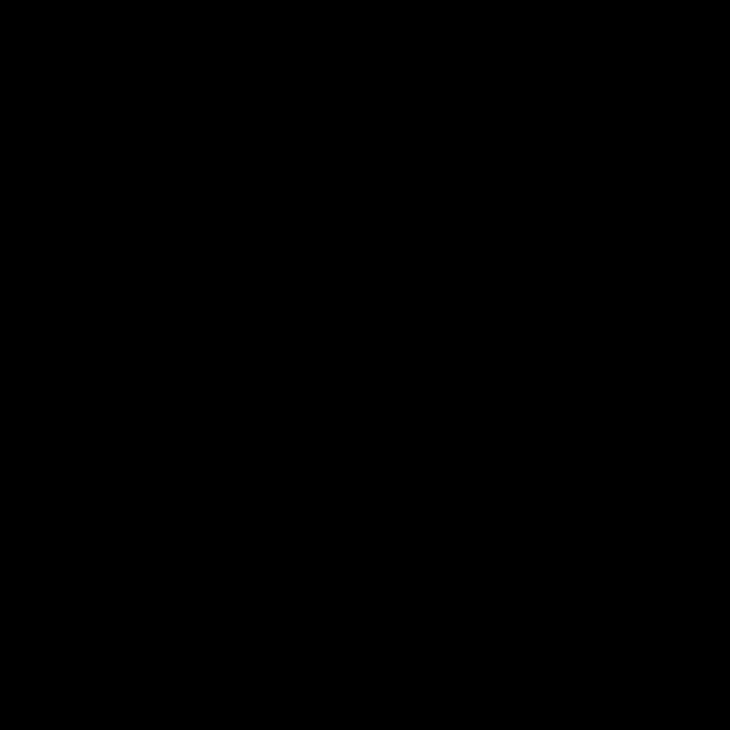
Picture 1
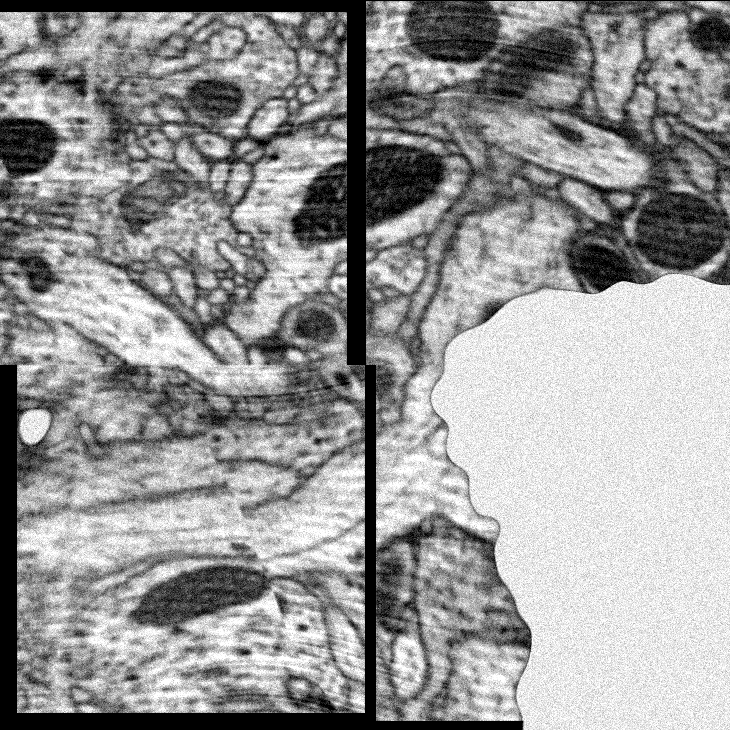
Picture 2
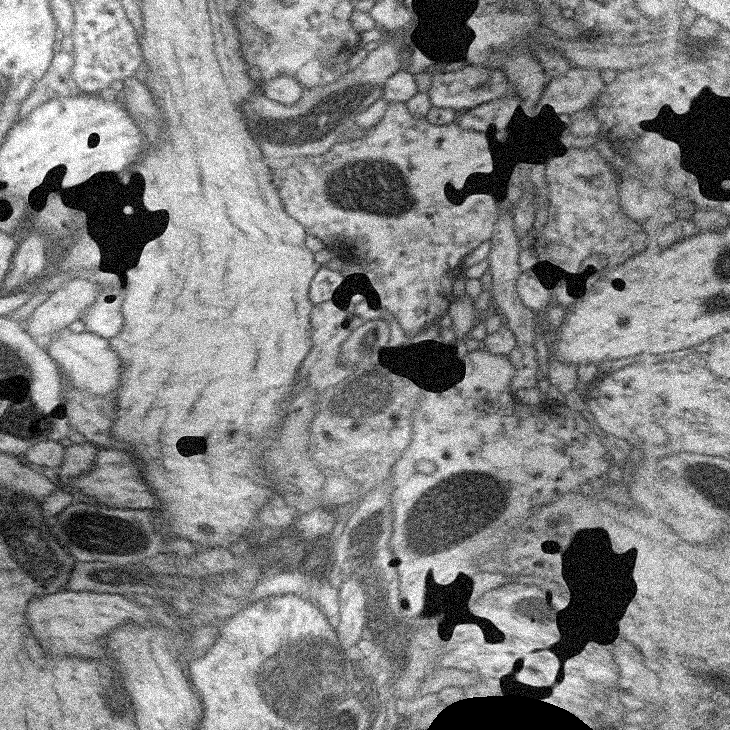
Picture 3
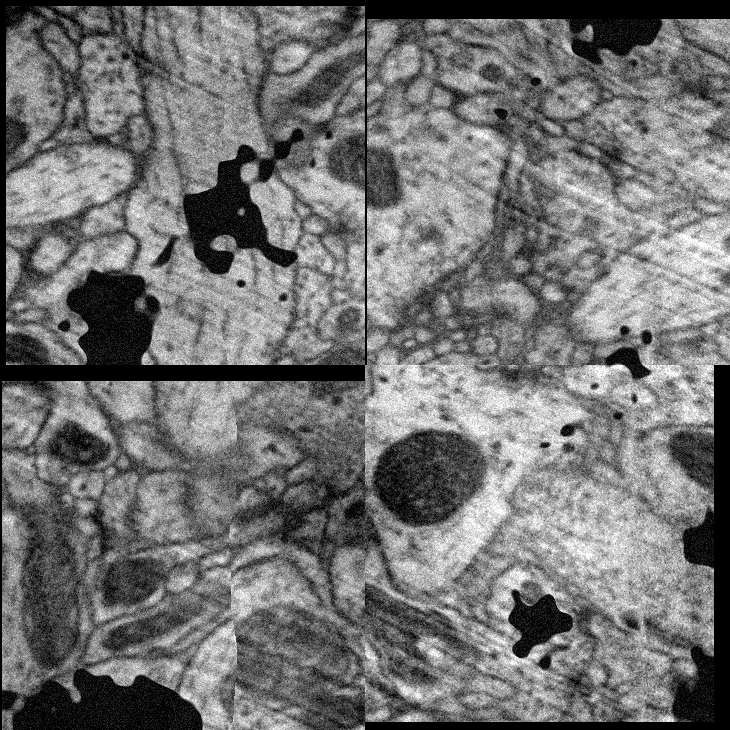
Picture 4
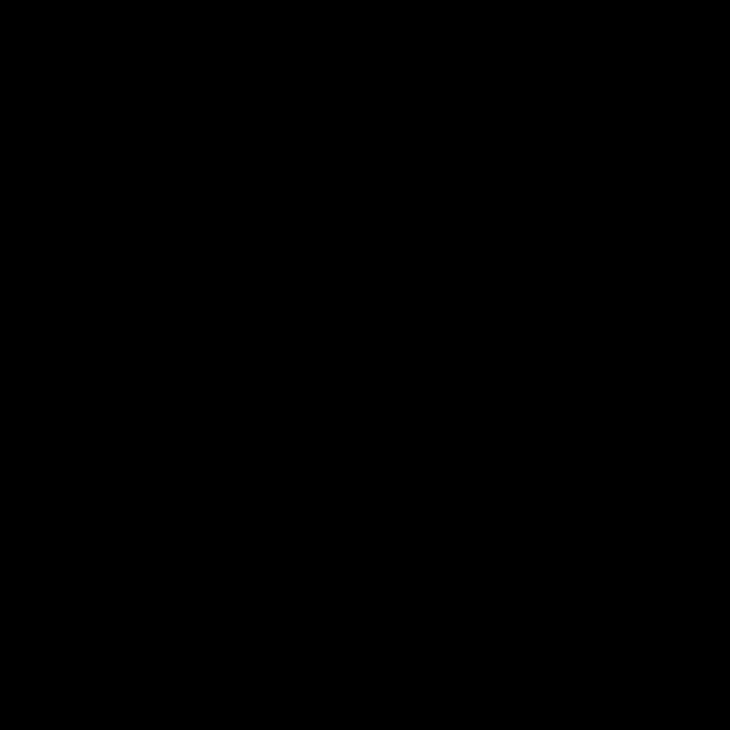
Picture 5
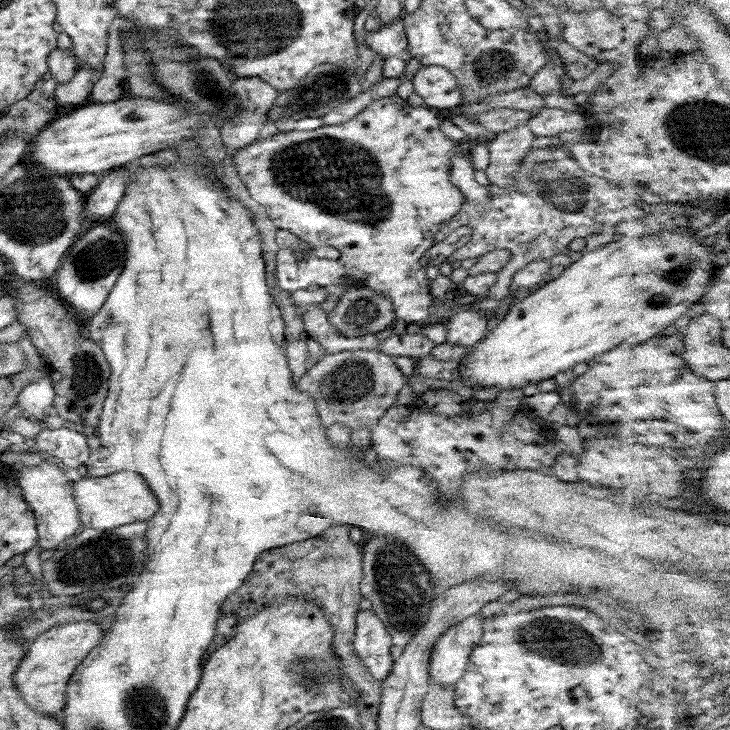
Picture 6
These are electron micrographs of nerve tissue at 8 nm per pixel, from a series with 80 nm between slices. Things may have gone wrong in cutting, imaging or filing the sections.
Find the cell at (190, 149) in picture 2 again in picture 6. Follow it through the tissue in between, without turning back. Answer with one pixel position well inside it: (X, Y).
(507, 151)

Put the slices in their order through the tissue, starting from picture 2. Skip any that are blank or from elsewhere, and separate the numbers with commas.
2, 6, 3, 4

